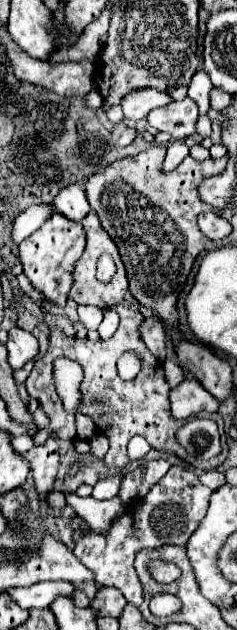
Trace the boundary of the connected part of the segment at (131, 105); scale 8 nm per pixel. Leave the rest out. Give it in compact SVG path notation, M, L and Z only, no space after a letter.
M134 89L134 93L126 93L126 97L122 97L120 105L122 105L126 121L140 121L140 119L146 119L146 115L154 107L168 105L170 101L172 99L162 91L156 91L156 89Z

